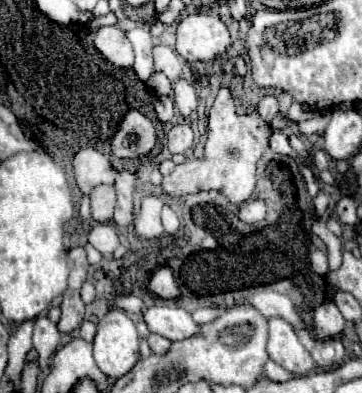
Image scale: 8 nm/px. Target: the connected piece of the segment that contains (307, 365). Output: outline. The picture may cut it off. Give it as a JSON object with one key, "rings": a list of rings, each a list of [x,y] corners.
{"rings":[[[267,318],[269,342],[267,354],[273,362],[293,372],[295,376],[305,376],[315,368],[315,362],[307,348],[299,342],[293,326],[283,318]]]}

